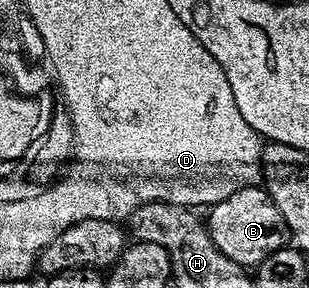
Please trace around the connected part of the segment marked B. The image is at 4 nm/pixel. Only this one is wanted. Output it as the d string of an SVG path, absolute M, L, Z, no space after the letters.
M263 186L238 190L238 194L230 194L230 198L211 205L207 212L208 237L214 246L218 246L218 250L222 250L230 262L238 262L246 270L255 269L262 258L289 243L288 227L278 206L274 206L267 188Z

